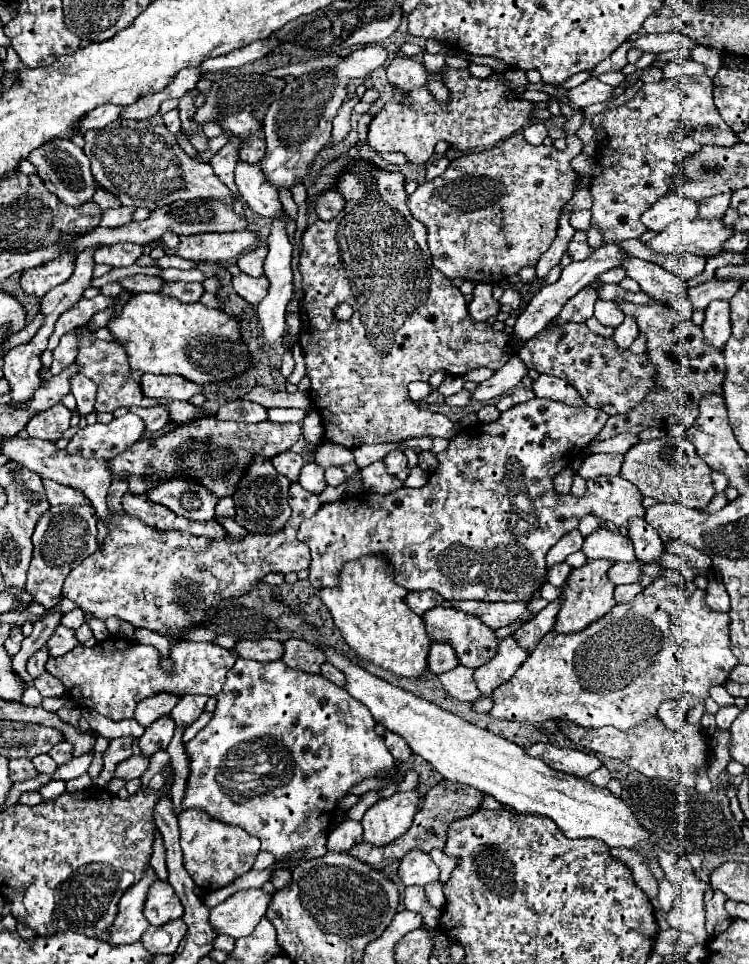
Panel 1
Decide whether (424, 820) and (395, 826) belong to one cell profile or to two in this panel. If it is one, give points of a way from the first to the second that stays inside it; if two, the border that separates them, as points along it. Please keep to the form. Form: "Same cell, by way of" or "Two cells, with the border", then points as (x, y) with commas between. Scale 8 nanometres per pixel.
Two cells, with the border (363, 841), (375, 847), (386, 847), (393, 844), (412, 825), (422, 797)

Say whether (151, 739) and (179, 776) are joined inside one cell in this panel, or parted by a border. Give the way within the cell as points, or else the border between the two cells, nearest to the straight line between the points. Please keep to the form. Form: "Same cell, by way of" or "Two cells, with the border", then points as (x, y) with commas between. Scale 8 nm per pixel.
Two cells, with the border (166, 751), (166, 748), (171, 744), (175, 732), (175, 727), (177, 726)

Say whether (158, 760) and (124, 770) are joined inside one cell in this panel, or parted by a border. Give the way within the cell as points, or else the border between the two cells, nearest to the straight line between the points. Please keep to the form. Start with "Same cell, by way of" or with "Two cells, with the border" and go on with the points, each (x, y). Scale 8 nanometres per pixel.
Two cells, with the border (140, 779), (143, 773), (149, 767), (149, 759)

